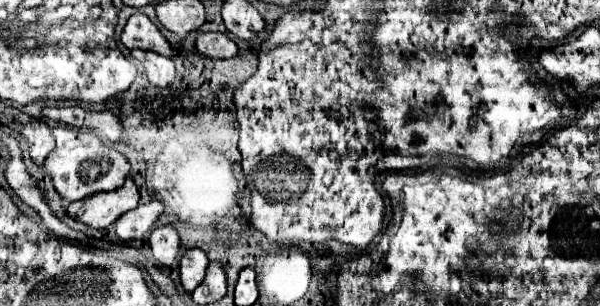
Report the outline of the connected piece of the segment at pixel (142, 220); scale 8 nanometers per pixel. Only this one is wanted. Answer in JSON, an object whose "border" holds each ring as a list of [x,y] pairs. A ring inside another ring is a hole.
{"border":[[[150,201],[146,205],[138,205],[136,209],[120,215],[114,221],[114,231],[124,241],[134,241],[146,237],[146,233],[154,227],[158,217],[162,215],[162,203]]]}

